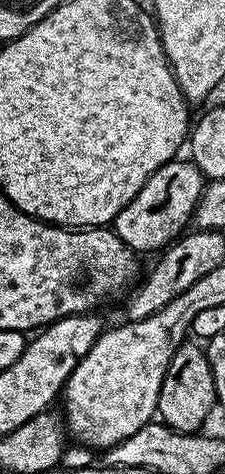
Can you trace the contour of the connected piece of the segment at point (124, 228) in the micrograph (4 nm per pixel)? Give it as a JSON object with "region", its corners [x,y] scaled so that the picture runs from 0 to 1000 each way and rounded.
{"region":[[[782,335],[733,344],[511,456],[502,487],[564,519],[596,525],[604,536],[720,530],[853,473],[907,392],[902,365],[862,340]]]}

